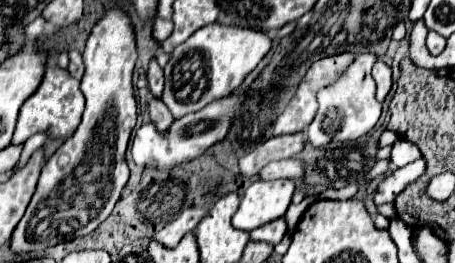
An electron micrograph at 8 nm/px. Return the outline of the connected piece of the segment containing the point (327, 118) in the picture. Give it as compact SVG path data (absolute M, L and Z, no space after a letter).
M371 53L357 55L333 85L327 85L317 93L319 111L307 129L313 147L321 147L331 141L355 141L375 127L381 115L381 103L375 99L375 83L371 77L371 67L375 61L377 57Z

